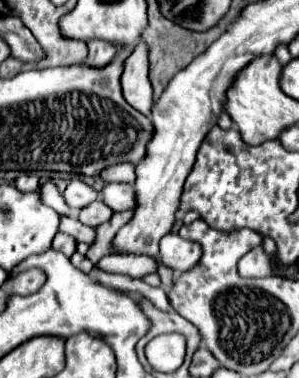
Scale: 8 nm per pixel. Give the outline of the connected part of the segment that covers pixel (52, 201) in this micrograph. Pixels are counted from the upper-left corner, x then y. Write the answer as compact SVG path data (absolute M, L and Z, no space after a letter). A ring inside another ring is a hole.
M44 183L40 187L40 195L42 195L42 201L46 205L50 205L52 209L56 209L61 216L70 216L70 207L66 204L64 197L60 195L60 191L52 183Z

